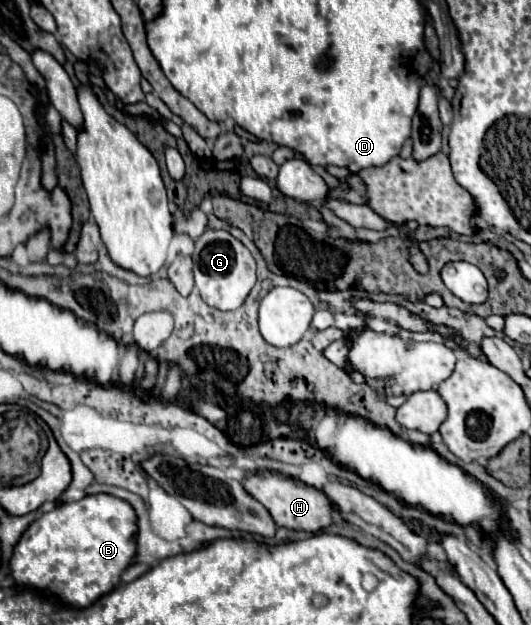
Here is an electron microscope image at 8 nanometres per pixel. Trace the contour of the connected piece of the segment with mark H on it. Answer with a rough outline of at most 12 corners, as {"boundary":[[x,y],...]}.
{"boundary":[[265,473],[243,485],[279,527],[319,533],[337,507],[317,489]]}

